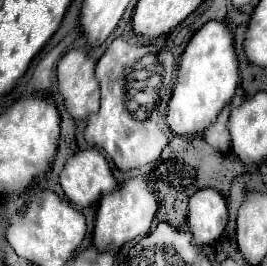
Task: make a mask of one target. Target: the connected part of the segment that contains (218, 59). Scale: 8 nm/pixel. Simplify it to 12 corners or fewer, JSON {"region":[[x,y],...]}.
{"region":[[207,22],[185,46],[167,106],[199,136],[239,84],[233,36]]}

